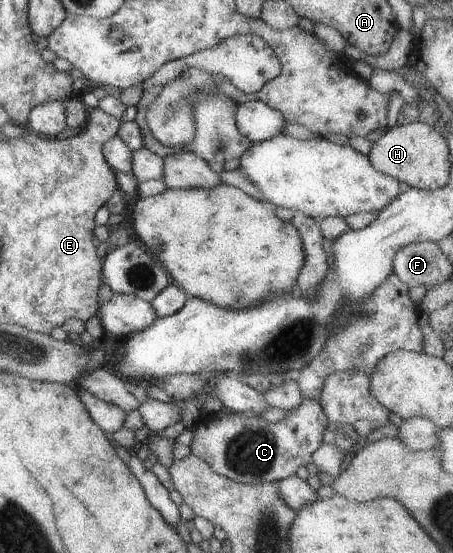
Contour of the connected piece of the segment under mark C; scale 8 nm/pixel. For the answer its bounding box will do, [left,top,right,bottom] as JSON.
[190,398,329,485]

